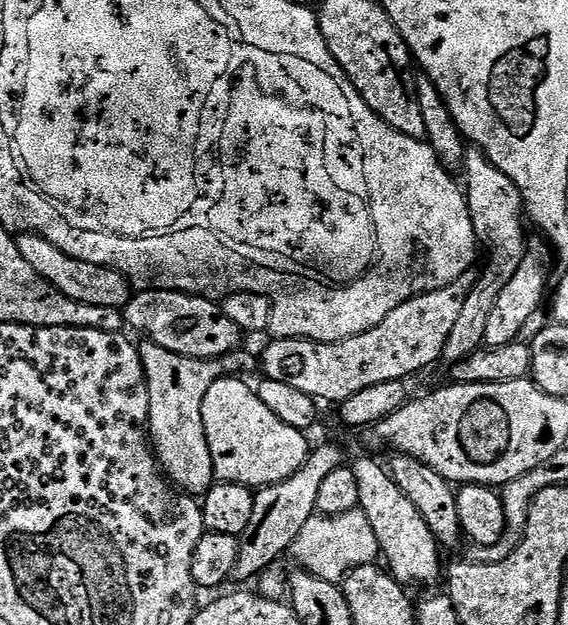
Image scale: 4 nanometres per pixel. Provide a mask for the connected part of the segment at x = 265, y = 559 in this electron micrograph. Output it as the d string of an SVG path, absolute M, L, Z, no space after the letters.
M317 445L311 448L306 462L296 471L296 475L288 475L280 483L265 485L257 490L252 503L252 516L248 527L238 536L238 562L234 567L233 580L250 581L261 578L262 574L271 570L276 561L289 554L296 543L296 535L304 531L304 523L317 513L316 498L320 495L320 487L324 479L332 471L343 468L342 449L338 445Z

